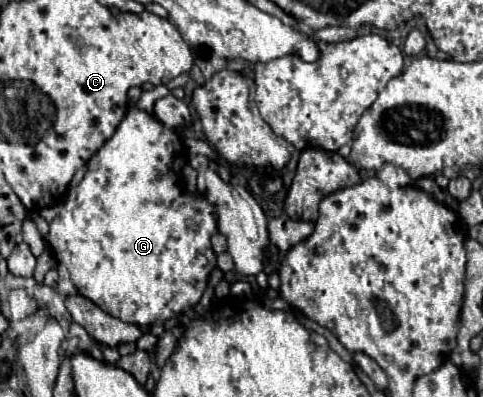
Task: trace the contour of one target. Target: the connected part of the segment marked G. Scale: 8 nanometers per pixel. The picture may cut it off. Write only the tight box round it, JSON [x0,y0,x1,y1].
[48,107,218,327]

